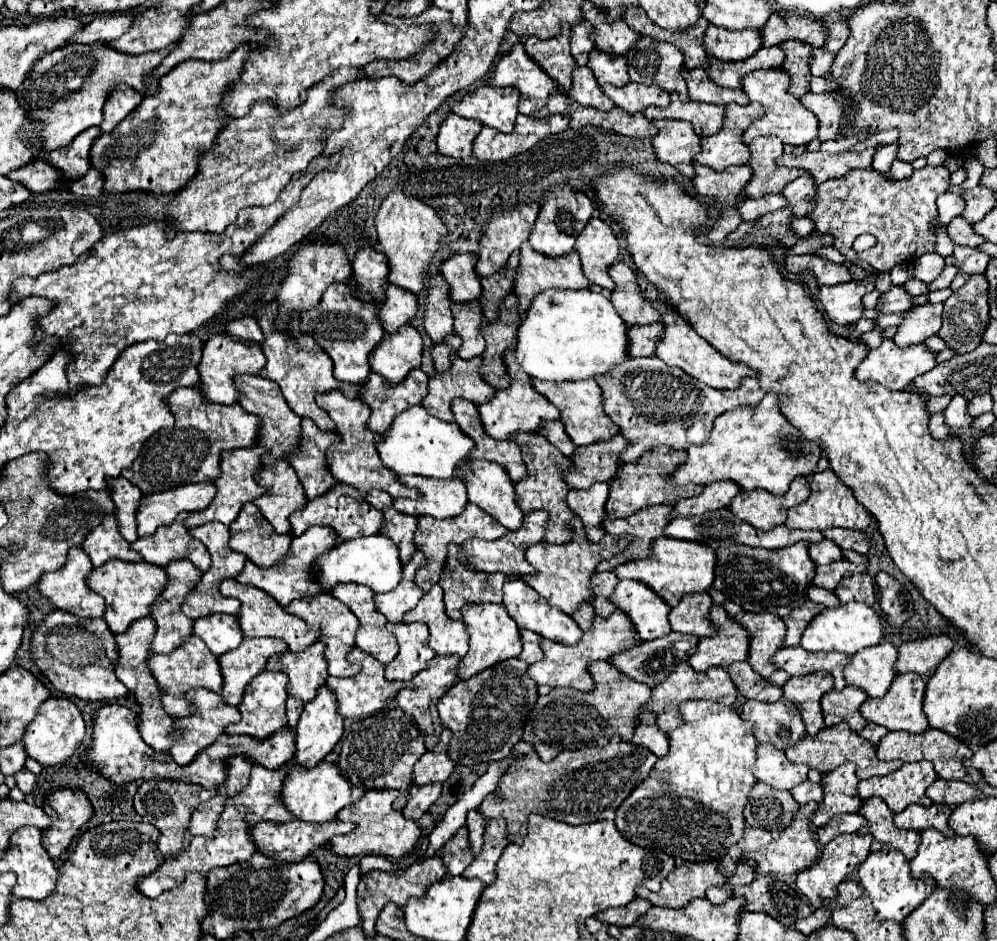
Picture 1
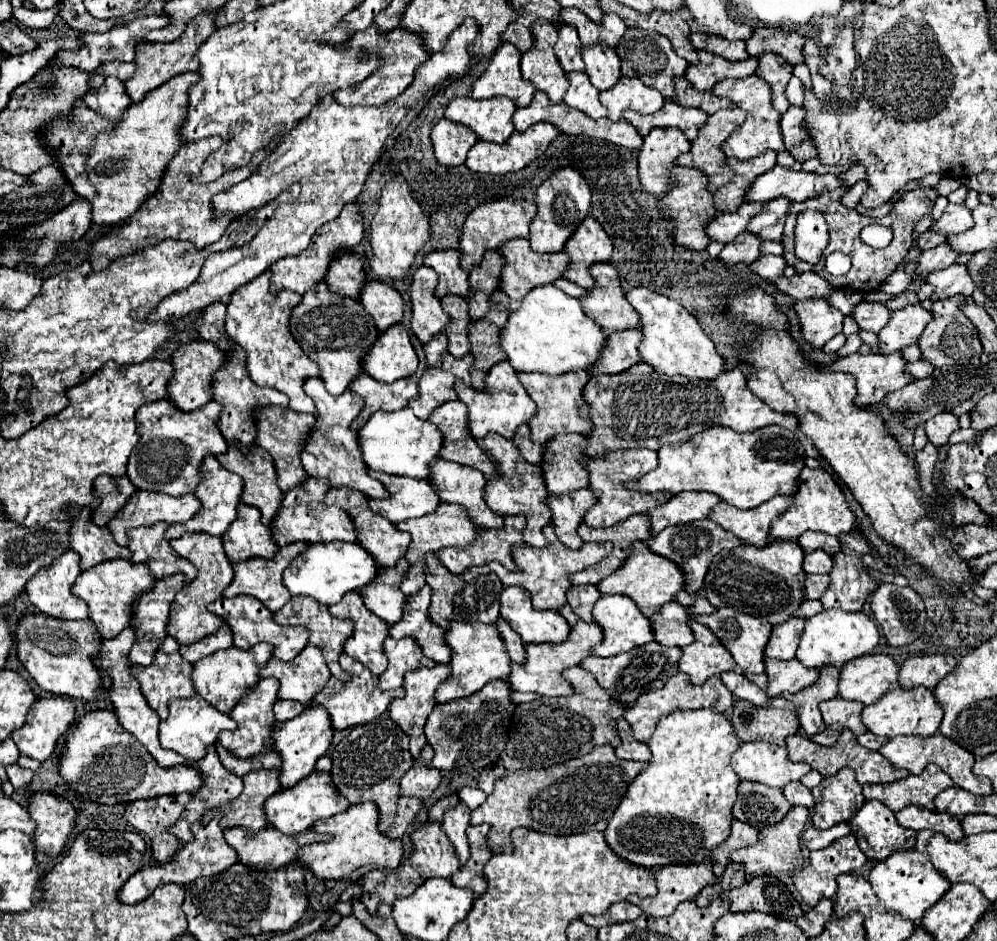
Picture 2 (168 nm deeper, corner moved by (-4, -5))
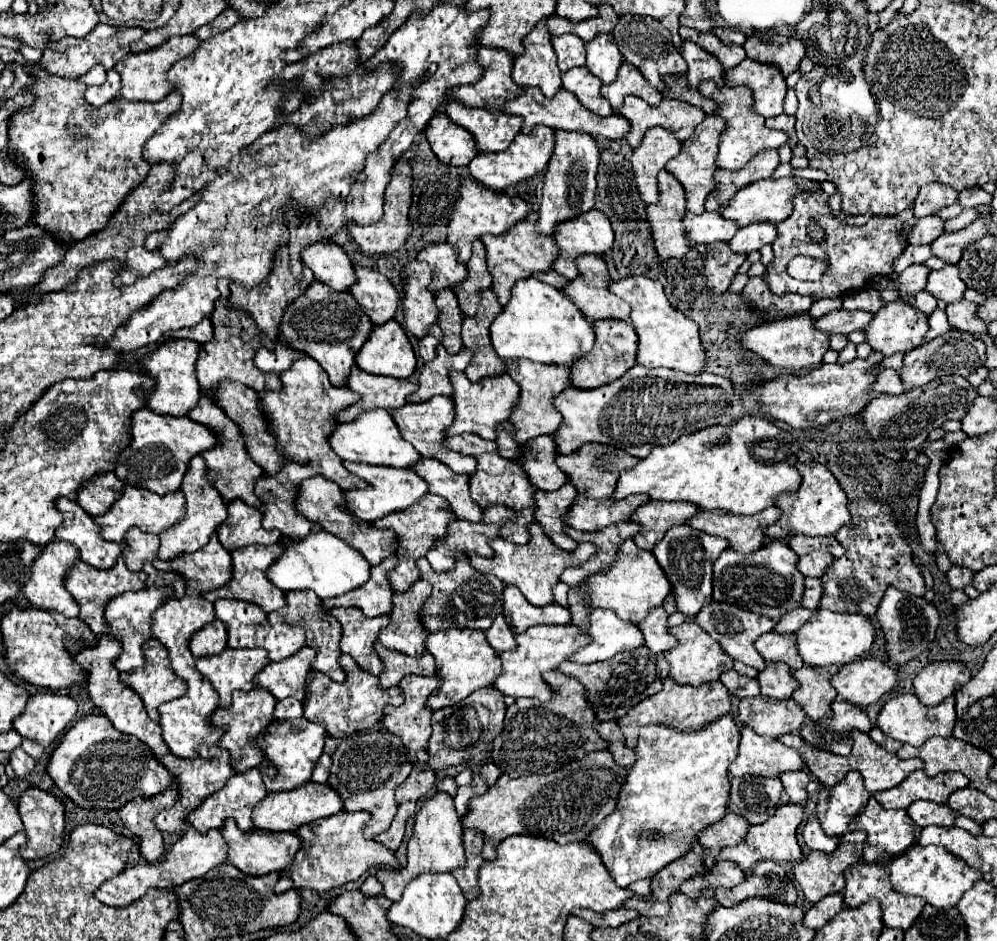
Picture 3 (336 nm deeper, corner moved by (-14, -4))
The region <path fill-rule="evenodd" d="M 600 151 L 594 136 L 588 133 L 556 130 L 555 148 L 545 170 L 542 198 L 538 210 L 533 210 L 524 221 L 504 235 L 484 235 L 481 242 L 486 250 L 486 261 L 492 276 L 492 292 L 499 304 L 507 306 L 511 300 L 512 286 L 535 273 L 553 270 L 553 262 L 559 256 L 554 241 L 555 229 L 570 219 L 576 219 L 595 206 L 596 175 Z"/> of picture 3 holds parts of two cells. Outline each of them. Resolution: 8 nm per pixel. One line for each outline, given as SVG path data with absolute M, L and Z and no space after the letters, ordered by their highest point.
M556 130L555 148L545 170L542 198L537 210L539 218L536 229L539 235L554 238L558 225L594 209L599 158L600 151L594 136Z
M533 210L524 221L511 228L504 235L484 235L481 242L486 250L486 261L492 276L492 292L495 293L499 304L507 306L511 300L512 286L523 278L533 277L535 273L546 273L553 270L553 262L559 256L559 247L552 237L539 235L537 220L539 214Z

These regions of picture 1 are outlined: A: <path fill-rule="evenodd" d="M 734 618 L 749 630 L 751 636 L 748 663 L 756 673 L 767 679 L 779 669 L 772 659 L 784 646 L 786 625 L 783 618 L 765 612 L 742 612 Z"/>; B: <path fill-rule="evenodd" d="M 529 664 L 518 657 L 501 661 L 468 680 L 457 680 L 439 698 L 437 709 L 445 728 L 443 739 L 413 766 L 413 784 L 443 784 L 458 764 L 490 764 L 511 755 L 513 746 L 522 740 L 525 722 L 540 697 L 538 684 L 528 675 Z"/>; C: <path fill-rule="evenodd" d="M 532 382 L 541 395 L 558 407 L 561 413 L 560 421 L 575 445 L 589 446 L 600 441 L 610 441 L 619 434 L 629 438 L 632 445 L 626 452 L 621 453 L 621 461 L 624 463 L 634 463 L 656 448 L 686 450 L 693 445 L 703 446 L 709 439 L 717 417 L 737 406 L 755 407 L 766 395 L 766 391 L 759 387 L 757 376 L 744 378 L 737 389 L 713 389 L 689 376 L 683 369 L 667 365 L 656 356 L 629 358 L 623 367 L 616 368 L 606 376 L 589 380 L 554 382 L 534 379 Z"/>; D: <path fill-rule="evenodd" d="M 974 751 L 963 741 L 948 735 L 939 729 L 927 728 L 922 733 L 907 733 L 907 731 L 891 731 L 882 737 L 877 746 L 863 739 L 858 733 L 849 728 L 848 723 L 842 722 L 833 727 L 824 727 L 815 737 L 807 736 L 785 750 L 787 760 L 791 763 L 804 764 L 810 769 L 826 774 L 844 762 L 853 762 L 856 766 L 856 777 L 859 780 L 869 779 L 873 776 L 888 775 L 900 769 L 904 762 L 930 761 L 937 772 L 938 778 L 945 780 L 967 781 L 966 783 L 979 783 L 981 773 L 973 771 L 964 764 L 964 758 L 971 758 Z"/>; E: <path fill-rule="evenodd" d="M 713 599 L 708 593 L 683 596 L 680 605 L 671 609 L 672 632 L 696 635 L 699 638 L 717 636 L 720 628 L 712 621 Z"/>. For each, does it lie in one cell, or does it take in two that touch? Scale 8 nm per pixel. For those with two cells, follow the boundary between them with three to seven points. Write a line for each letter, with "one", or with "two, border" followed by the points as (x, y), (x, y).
A: one
B: two, border (445, 728), (451, 732), (447, 754), (458, 763)
C: two, border (596, 378), (595, 380), (603, 393), (603, 409), (621, 433)
D: two, border (876, 746), (875, 755), (879, 759), (898, 758), (903, 762)
E: one

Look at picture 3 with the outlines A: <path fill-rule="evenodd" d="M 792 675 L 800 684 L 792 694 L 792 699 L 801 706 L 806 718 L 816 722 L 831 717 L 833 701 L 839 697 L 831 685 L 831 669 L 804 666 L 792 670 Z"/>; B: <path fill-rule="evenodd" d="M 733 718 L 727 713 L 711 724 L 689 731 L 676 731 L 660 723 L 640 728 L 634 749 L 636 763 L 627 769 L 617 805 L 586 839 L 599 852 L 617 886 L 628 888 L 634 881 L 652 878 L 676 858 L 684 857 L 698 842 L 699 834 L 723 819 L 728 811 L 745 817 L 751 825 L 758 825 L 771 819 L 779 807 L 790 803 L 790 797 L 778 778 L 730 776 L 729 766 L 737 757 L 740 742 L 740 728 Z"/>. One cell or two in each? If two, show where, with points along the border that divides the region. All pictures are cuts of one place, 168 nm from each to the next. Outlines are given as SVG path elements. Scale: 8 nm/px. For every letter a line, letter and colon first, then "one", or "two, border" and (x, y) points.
A: one
B: two, border (732, 777), (730, 779), (729, 799), (727, 801), (728, 810)

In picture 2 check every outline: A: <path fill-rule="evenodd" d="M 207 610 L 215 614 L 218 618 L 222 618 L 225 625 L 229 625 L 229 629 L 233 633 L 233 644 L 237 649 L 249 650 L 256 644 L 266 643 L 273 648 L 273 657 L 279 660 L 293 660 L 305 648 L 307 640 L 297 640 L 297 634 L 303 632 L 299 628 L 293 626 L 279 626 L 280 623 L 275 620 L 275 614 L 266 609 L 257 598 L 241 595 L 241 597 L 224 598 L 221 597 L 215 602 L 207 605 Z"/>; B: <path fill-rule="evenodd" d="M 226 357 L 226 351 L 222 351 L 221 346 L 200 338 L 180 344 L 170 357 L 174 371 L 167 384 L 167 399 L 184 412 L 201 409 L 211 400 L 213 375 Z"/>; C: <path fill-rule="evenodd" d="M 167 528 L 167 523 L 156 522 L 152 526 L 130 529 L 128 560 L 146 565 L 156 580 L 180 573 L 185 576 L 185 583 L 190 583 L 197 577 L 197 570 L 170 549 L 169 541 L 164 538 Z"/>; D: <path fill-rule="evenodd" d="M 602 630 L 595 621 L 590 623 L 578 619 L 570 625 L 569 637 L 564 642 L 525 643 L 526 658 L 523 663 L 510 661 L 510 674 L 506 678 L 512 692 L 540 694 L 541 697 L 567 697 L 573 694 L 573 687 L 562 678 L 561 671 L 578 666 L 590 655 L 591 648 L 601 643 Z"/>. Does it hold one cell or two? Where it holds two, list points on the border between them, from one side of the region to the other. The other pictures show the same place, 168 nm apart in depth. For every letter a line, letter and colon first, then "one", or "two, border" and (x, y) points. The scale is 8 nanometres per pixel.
A: one
B: one
C: one
D: one

